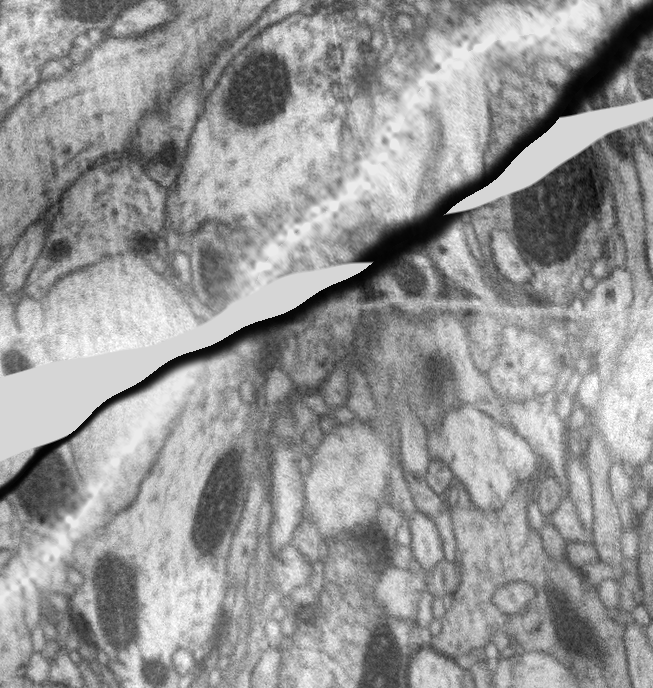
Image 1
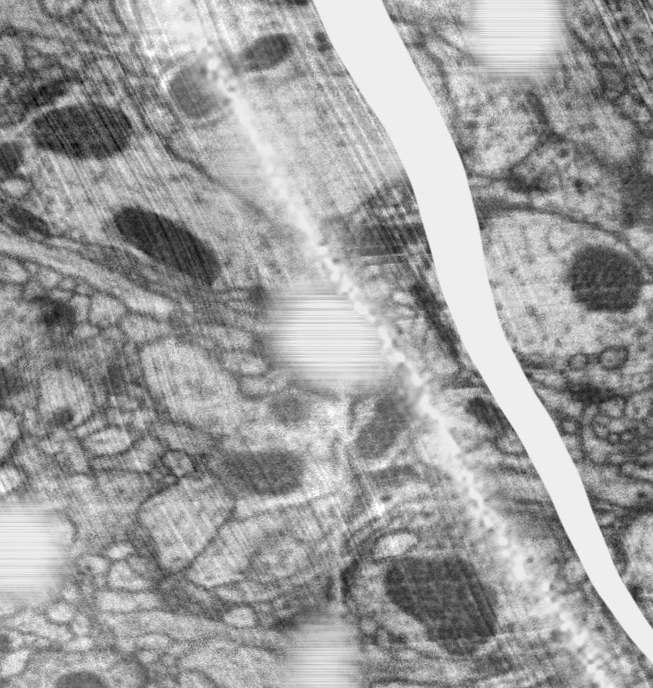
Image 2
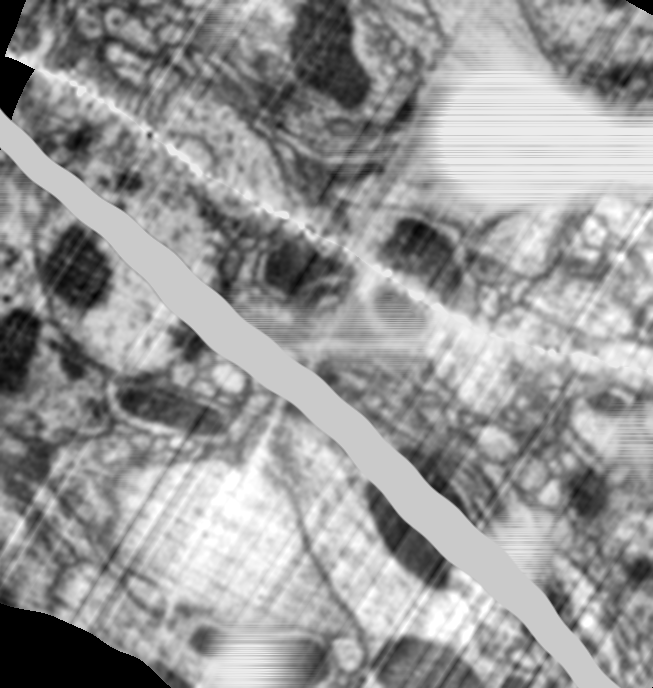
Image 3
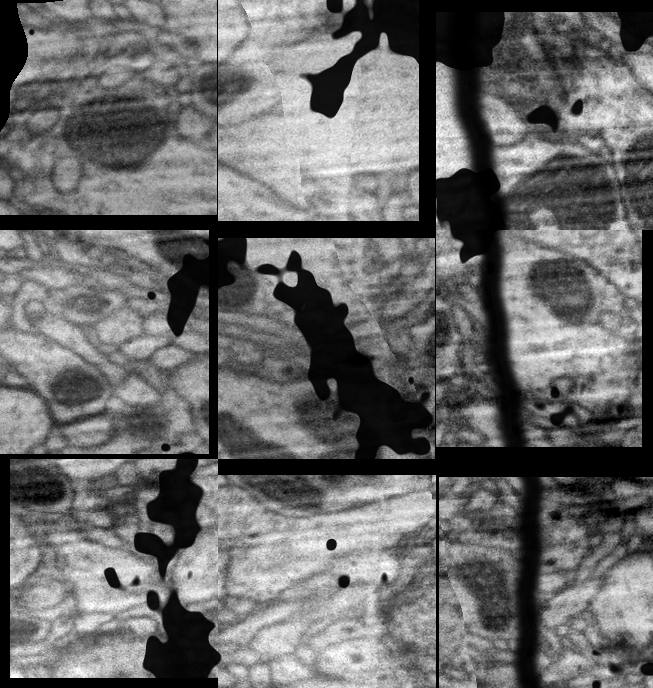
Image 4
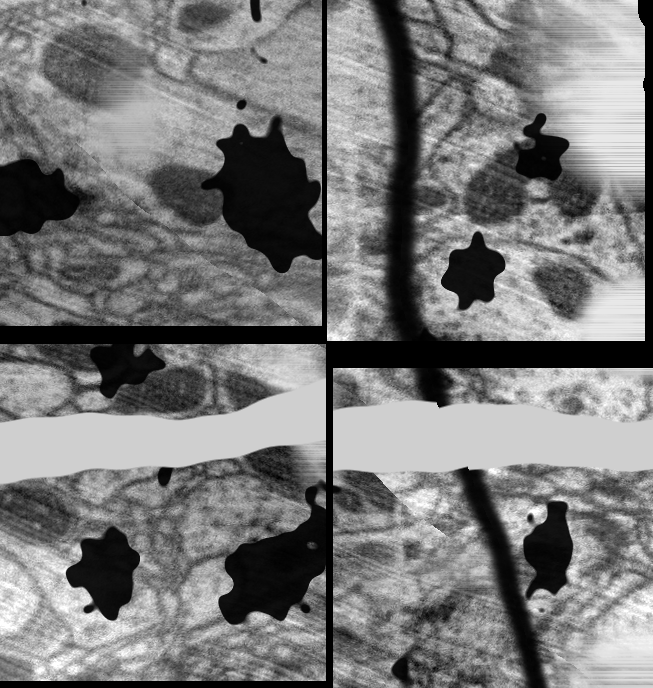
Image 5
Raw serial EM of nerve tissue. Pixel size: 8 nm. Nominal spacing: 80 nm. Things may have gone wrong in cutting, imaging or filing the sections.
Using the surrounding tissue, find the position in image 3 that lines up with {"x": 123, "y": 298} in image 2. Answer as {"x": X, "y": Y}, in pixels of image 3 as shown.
{"x": 509, "y": 481}

